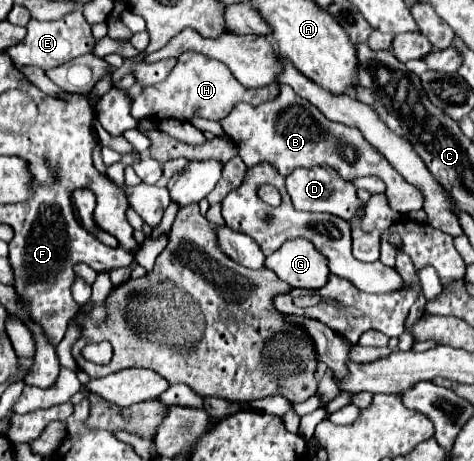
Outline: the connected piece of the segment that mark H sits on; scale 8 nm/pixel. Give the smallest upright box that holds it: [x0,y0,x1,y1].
[131,51,279,121]

